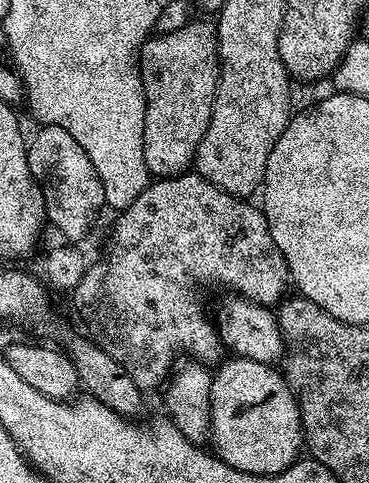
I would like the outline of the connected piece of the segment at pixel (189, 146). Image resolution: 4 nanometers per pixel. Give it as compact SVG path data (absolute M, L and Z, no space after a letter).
M192 19L178 27L178 31L149 36L140 49L140 74L146 99L144 158L149 174L157 178L179 177L189 172L196 159L198 143L202 143L202 135L206 135L206 127L210 123L216 84L220 78L220 52L215 24L208 21Z

